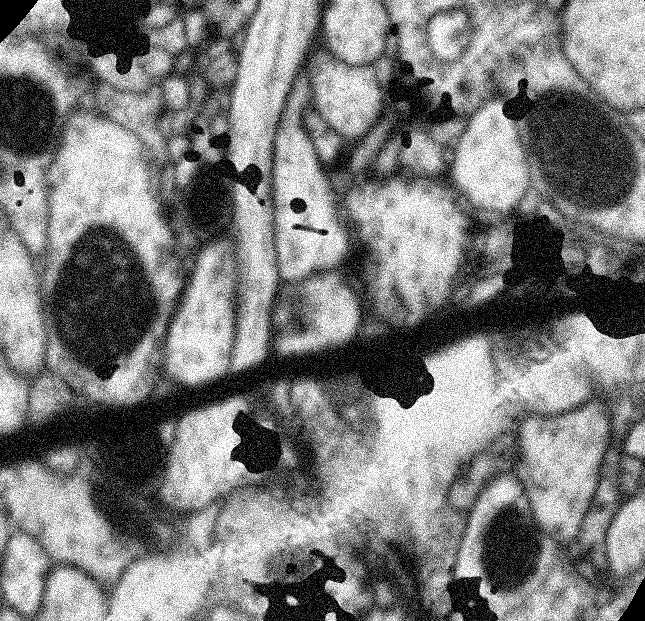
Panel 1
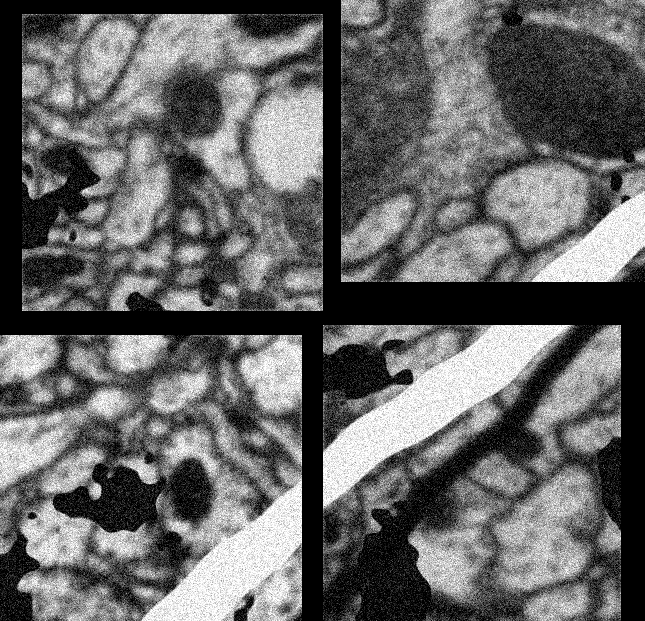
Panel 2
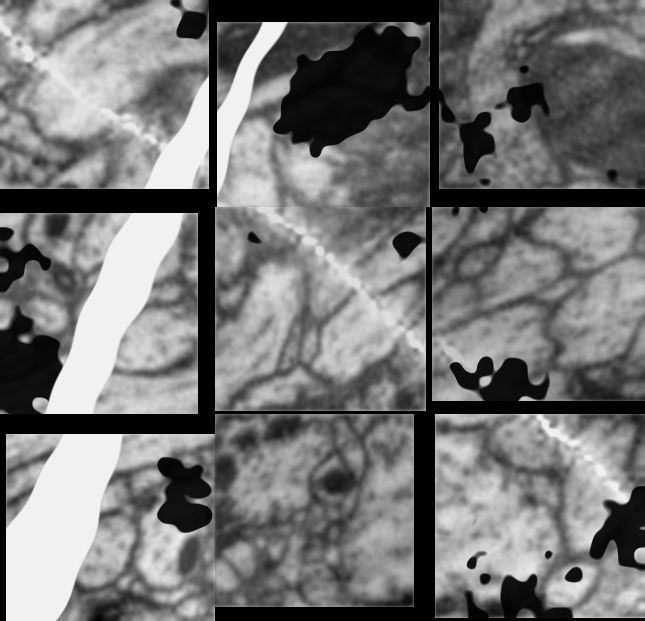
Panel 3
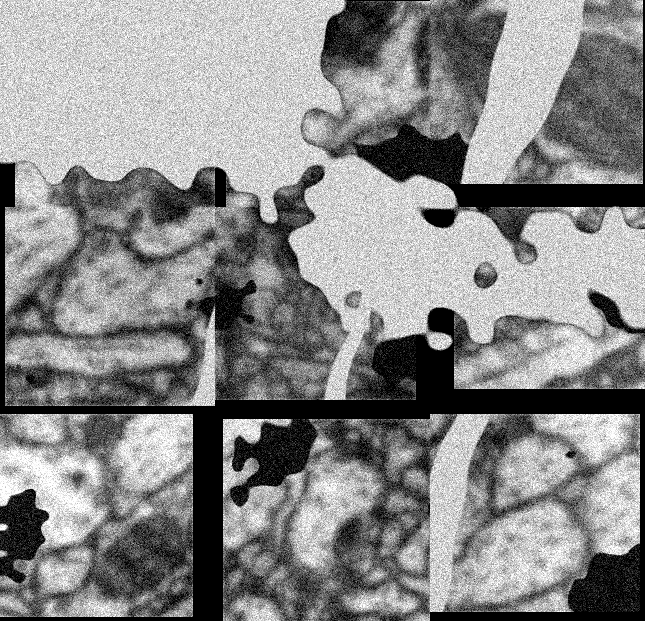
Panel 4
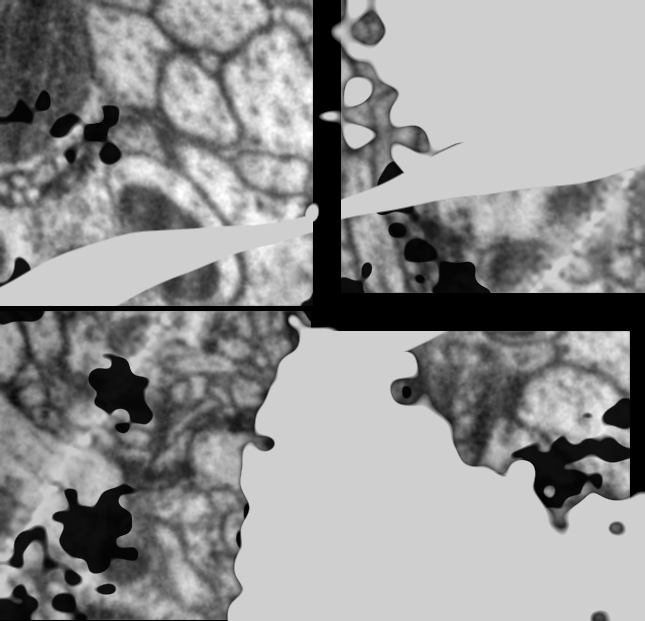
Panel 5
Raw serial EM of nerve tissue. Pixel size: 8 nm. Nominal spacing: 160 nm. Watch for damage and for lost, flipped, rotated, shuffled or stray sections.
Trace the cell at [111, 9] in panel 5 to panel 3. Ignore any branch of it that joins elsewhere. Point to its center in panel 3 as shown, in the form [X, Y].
[598, 228]

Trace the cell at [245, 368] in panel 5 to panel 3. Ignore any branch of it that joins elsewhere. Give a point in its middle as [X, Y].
[220, 576]

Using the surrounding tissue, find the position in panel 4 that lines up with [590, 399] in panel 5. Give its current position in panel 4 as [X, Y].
[64, 246]

